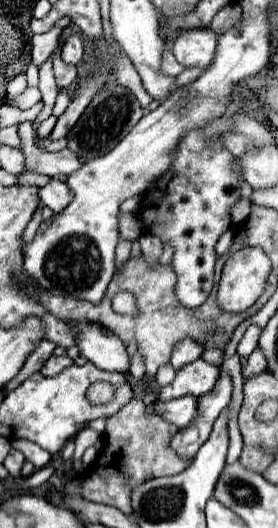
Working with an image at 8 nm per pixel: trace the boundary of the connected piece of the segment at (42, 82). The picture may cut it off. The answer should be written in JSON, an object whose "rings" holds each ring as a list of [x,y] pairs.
{"rings":[[[53,56],[39,68],[39,90],[43,94],[43,108],[47,110],[53,110],[53,104],[55,104],[55,96],[57,96],[57,84],[53,80],[53,68],[51,68],[51,62],[53,62]]]}

